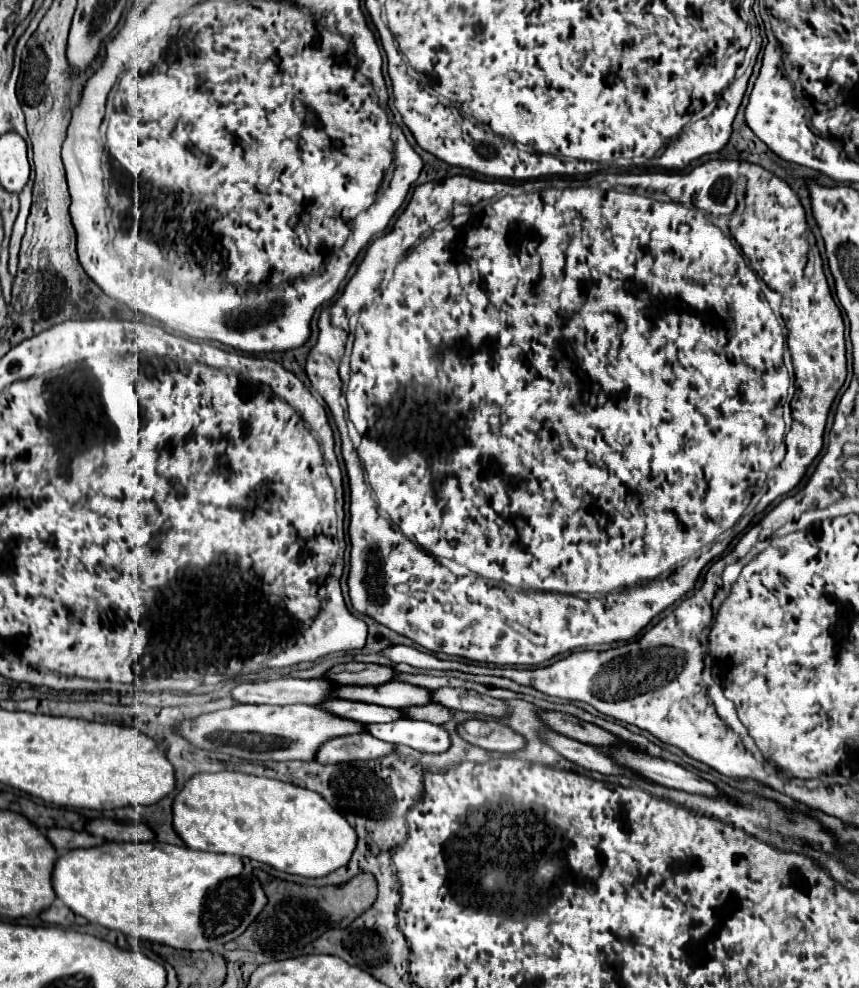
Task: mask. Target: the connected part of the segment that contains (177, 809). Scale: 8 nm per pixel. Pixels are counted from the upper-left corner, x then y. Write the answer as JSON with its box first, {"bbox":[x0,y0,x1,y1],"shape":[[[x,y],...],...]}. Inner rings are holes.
{"bbox":[173,772,357,878],"shape":[[[243,772],[193,776],[173,802],[173,828],[193,850],[235,854],[269,864],[281,872],[307,878],[327,876],[341,866],[347,866],[353,850],[357,848],[357,832],[323,796],[289,782],[249,776]]]}

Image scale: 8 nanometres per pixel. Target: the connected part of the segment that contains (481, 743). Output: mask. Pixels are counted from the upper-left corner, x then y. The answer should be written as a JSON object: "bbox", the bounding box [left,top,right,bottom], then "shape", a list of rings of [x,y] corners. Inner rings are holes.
{"bbox":[459,720,527,752],"shape":[[[469,720],[459,724],[459,734],[479,748],[497,752],[517,752],[527,744],[519,732],[495,720]]]}

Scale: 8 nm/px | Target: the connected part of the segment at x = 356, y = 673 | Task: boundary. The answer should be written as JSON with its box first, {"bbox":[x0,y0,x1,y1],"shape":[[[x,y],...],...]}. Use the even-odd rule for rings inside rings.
{"bbox":[327,662,395,684],"shape":[[[351,662],[351,664],[337,664],[327,676],[331,680],[337,680],[339,684],[383,684],[389,680],[395,680],[395,670],[391,666],[381,666],[381,664],[361,664],[361,662]]]}

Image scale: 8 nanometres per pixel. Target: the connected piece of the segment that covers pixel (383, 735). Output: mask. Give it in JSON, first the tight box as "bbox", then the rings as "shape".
{"bbox":[367,718,451,752],"shape":[[[403,718],[389,724],[367,724],[367,732],[379,740],[411,746],[419,752],[445,752],[451,744],[451,736],[443,726],[425,720]]]}

